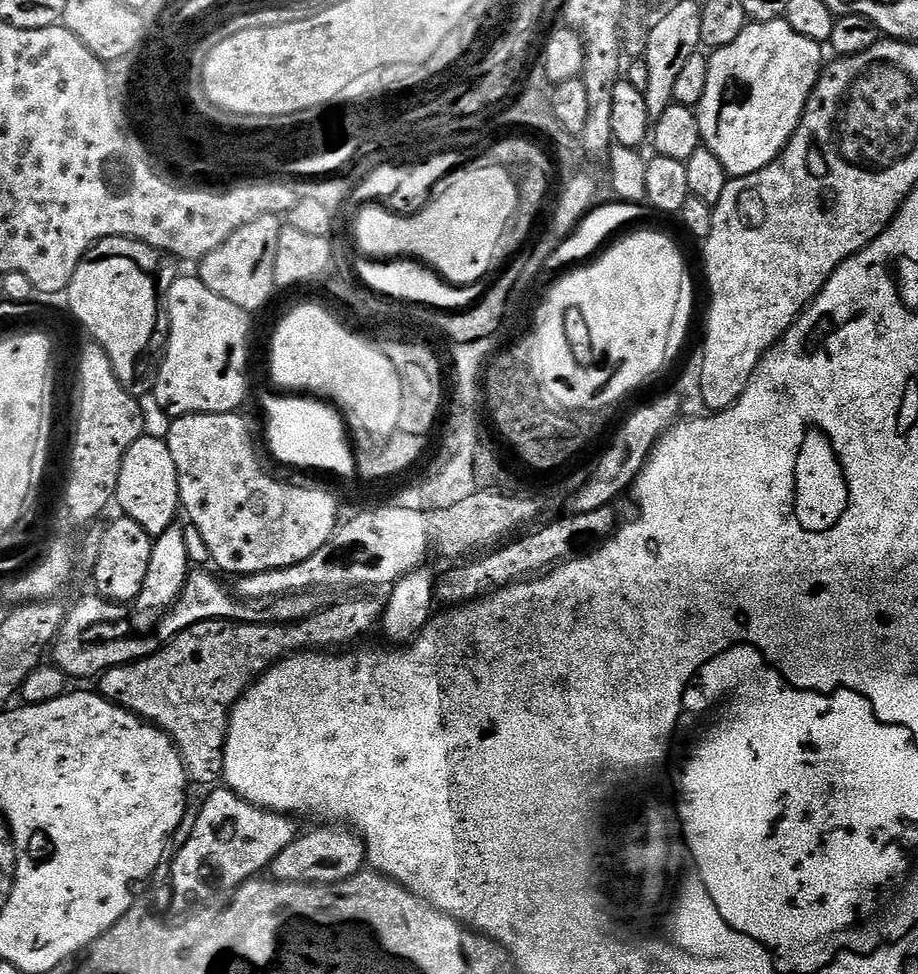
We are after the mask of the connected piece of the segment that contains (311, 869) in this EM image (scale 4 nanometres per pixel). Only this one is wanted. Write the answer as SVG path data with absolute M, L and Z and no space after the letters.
M320 826L324 828L316 828L313 832L297 835L294 842L290 842L290 846L286 846L286 850L282 850L282 854L278 854L278 858L274 858L270 865L270 876L273 880L281 880L287 884L337 884L342 880L348 880L352 876L362 871L366 864L366 845L364 837L357 834L348 826Z

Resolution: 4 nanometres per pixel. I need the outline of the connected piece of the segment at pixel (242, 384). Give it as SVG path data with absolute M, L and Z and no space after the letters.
M177 275L168 295L168 339L154 389L158 406L162 406L169 417L243 409L244 399L248 396L248 339L252 336L252 324L248 320L251 320L249 313L222 298L222 294L214 294L210 286L200 281L199 275Z

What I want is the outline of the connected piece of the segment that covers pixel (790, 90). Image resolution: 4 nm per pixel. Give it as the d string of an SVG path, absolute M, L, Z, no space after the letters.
M781 18L750 22L742 34L730 42L730 46L717 48L708 56L706 94L702 94L695 113L703 147L716 153L729 177L754 174L783 154L784 147L800 124L825 63L824 52L820 48L823 48L821 41L803 36L788 24L787 19Z

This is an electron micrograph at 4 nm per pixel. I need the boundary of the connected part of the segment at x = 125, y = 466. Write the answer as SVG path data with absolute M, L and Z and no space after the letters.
M147 434L138 438L126 458L122 458L122 470L118 474L118 486L114 497L120 503L119 511L132 520L137 520L149 536L155 538L177 523L176 512L181 511L180 479L178 466L174 466L174 454L170 454L167 439L159 440Z

